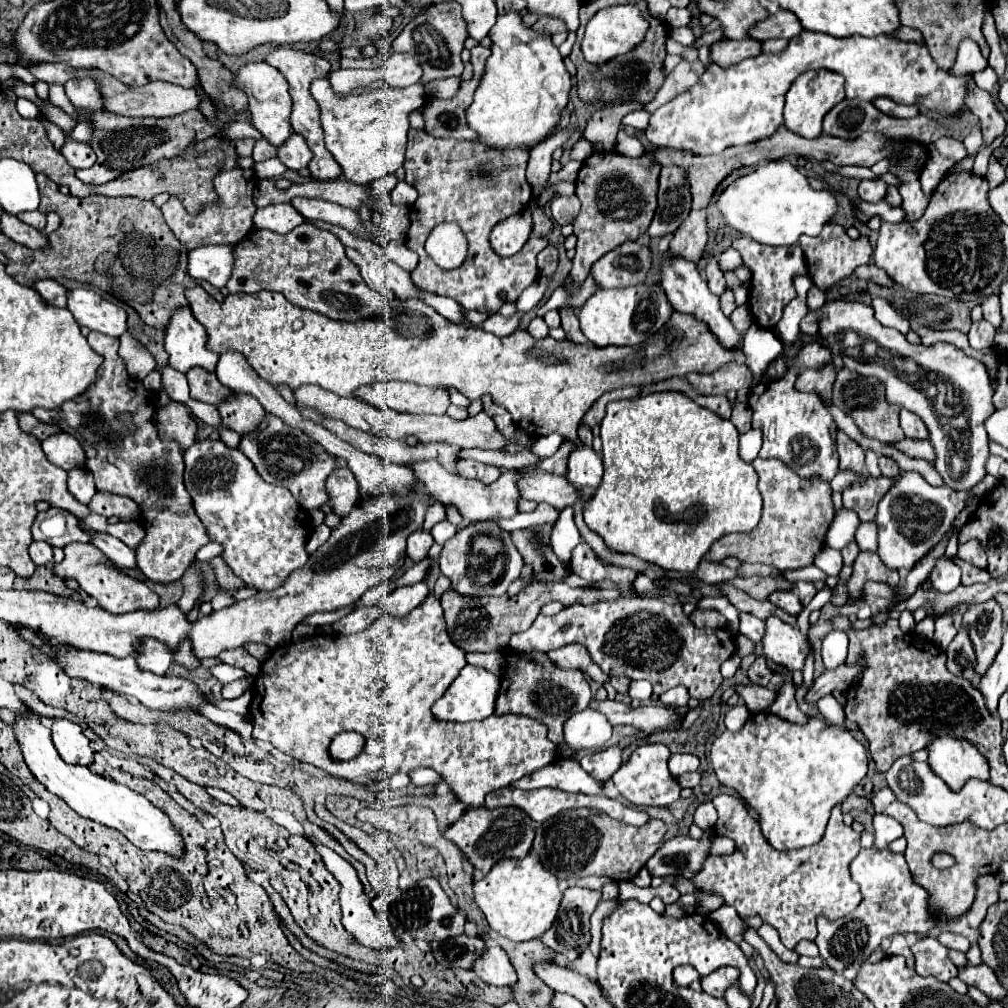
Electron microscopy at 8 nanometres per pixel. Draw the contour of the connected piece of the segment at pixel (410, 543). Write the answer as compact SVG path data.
M415 531L407 539L407 555L413 561L421 561L421 559L427 557L431 545L433 545L433 537L427 531Z

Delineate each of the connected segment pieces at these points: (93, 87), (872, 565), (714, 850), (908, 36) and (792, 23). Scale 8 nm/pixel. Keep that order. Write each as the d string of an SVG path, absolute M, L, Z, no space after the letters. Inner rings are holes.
M69 79L65 83L65 93L69 101L79 109L103 109L103 99L99 97L99 85L93 79Z
M861 551L859 557L855 559L853 575L847 581L851 601L859 601L865 581L881 581L881 583L887 583L887 585L895 587L895 585L899 585L899 573L895 569L887 569L881 563L877 553Z
M716 837L712 842L712 846L708 850L708 855L730 855L735 851L735 843L727 837Z
M901 25L896 33L896 36L902 41L924 44L923 36L921 32L917 29L911 29L909 27Z
M783 9L773 13L773 15L767 15L767 19L759 21L757 25L753 25L749 29L751 39L757 39L757 41L767 41L767 39L773 39L773 37L791 39L797 33L801 33L801 23L797 21L797 15L787 13Z

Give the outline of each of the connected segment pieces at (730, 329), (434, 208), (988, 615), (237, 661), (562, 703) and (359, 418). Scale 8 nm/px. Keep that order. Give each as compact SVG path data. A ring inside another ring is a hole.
M669 251L663 259L663 279L661 279L661 287L665 289L667 293L667 299L669 303L673 305L673 309L681 311L681 313L687 313L687 315L693 315L695 319L699 319L701 323L707 325L707 329L711 329L715 341L723 347L723 349L739 349L741 343L743 343L743 333L739 333L733 325L731 325L731 319L727 315L721 313L719 309L719 297L715 297L709 287L707 287L707 281L699 275L697 267L691 263L691 261L685 261L685 259L671 259L669 257Z
M417 129L409 131L407 157L405 157L405 165L403 165L405 173L407 173L405 181L419 191L419 199L415 201L415 205L411 209L411 227L407 233L407 247L419 255L419 265L411 273L417 287L421 287L433 295L451 297L467 311L475 309L475 311L497 313L503 303L515 301L521 295L521 291L527 289L539 277L535 257L539 251L543 251L549 245L549 239L545 239L545 237L529 239L527 245L513 257L499 257L489 245L491 229L499 221L521 212L525 208L524 200L531 199L532 187L525 179L527 161L529 161L529 153L521 151L521 149L507 149L505 153L497 153L495 149L485 149L485 145L477 145L477 141L437 138L427 135L425 131L417 131ZM481 177L489 177L489 183L481 181ZM443 221L459 223L459 227L463 229L463 233L469 239L469 259L459 269L451 269L451 271L443 271L441 267L437 267L423 249L431 229Z
M995 599L969 605L967 613L963 615L963 625L969 631L977 655L977 667L975 667L977 675L983 677L989 665L993 663L997 649L1001 649L1001 635L1003 635L1001 607L997 605Z
M243 647L241 649L231 649L231 651L225 651L219 655L219 659L231 667L239 667L239 669L245 669L249 675L257 675L261 671L261 663L249 655Z
M509 651L507 655L509 655L509 661L513 663L513 671L505 673L503 679L501 679L501 689L499 689L495 711L499 711L499 713L519 713L519 715L537 719L537 721L547 725L549 741L561 743L563 741L563 723L573 713L583 711L593 699L585 675L581 671L565 671L565 669L557 667L555 663L551 663L551 659L545 653L513 653L513 651Z
M301 385L301 389L293 391L295 395L295 403L297 407L307 407L307 409L315 409L317 413L329 417L329 419L337 419L347 423L353 429L359 431L369 431L373 435L379 437L389 437L389 439L405 439L409 435L415 435L419 441L423 443L431 443L431 441L443 441L449 445L455 445L459 449L469 449L469 447L477 447L477 449L493 449L493 451L503 451L507 447L505 437L497 431L493 419L487 413L479 413L475 417L469 417L465 421L455 421L447 415L409 415L409 413L397 413L391 409L377 409L367 405L365 401L359 401L355 397L339 397L335 393L329 393L317 385Z

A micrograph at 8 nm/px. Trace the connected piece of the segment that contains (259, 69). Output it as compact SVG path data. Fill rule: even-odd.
M249 63L241 67L241 71L235 75L235 85L247 93L249 97L249 113L253 119L255 129L261 131L261 135L275 147L281 147L293 133L293 127L289 125L289 113L291 113L291 97L289 97L289 85L285 83L285 77L281 71L271 67L269 63Z

